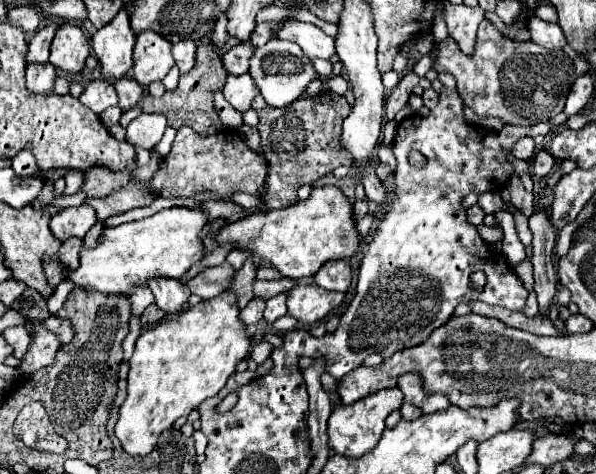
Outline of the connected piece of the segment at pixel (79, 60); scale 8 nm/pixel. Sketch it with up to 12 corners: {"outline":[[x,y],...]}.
{"outline":[[62,25],[50,63],[66,73],[84,69],[90,43],[80,27]]}

